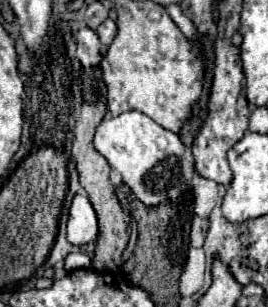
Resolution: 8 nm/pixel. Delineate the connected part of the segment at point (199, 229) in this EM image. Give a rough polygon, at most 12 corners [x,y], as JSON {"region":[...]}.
{"region":[[205,218],[191,222],[191,246],[203,246],[209,222]]}

